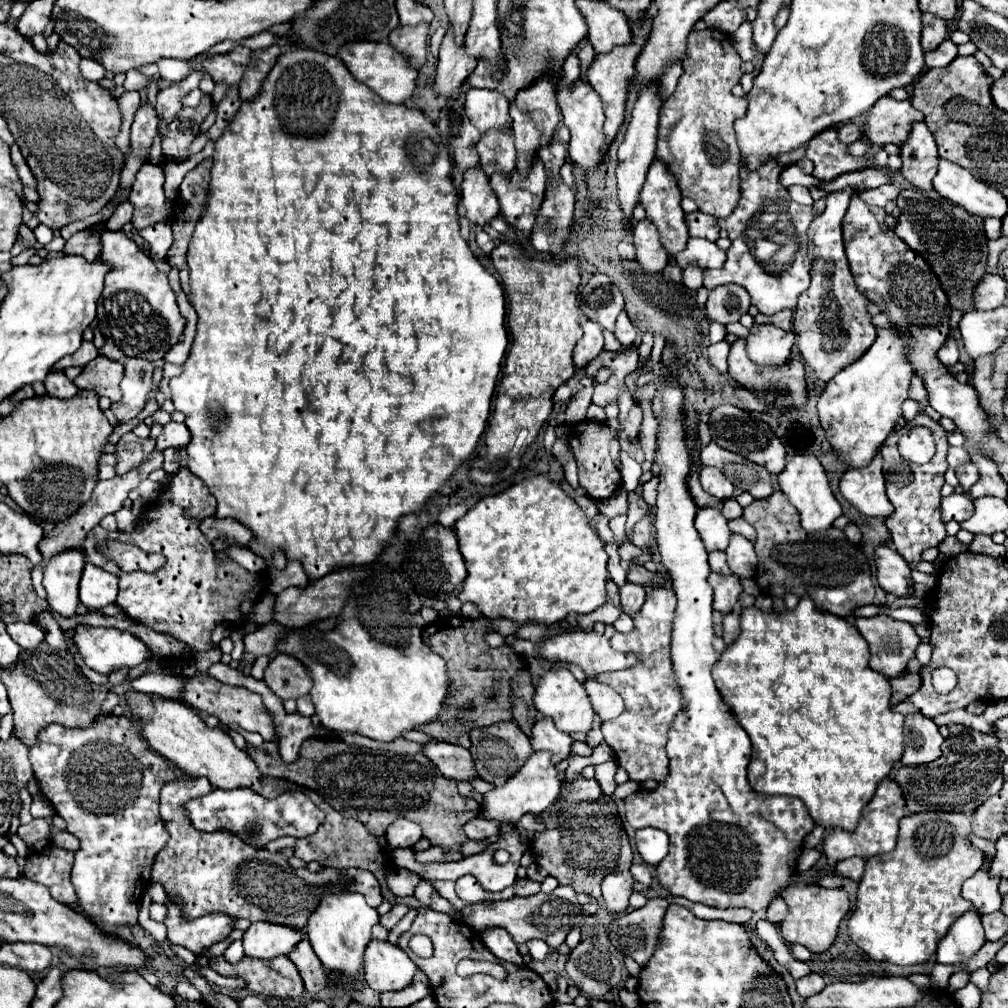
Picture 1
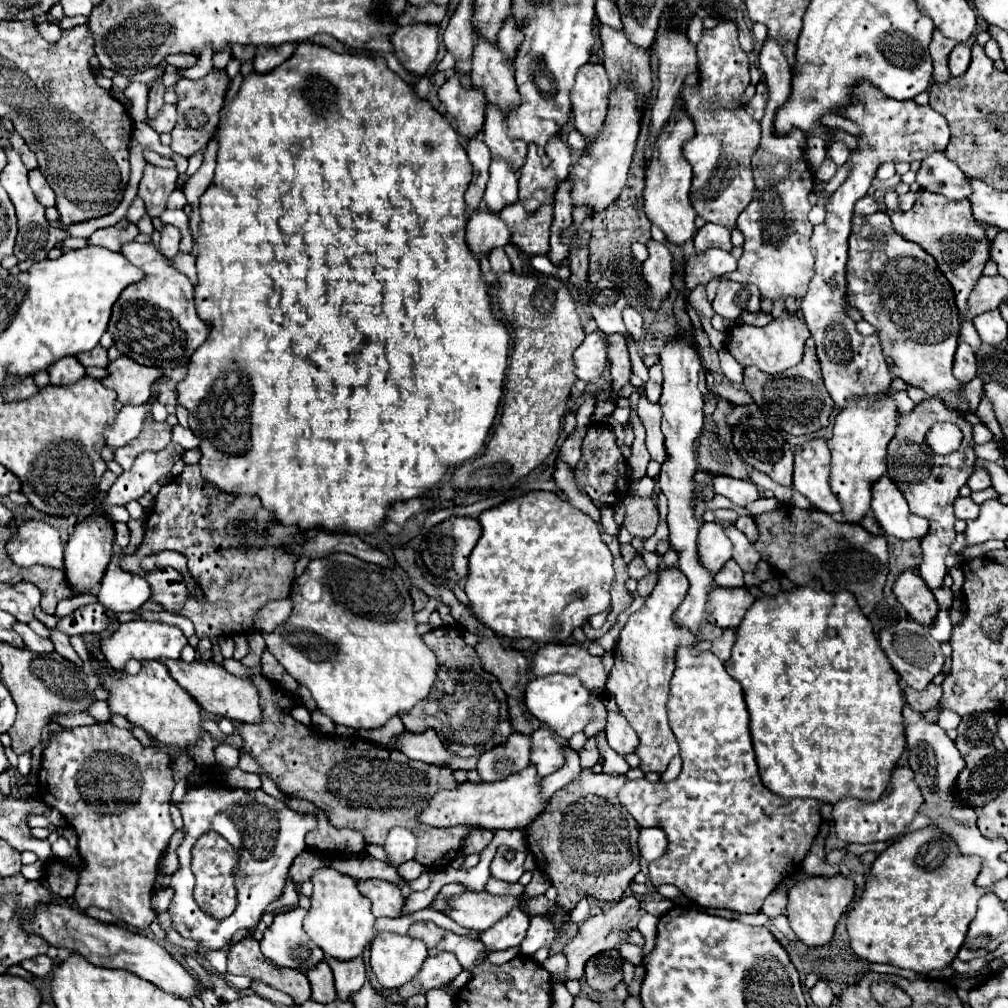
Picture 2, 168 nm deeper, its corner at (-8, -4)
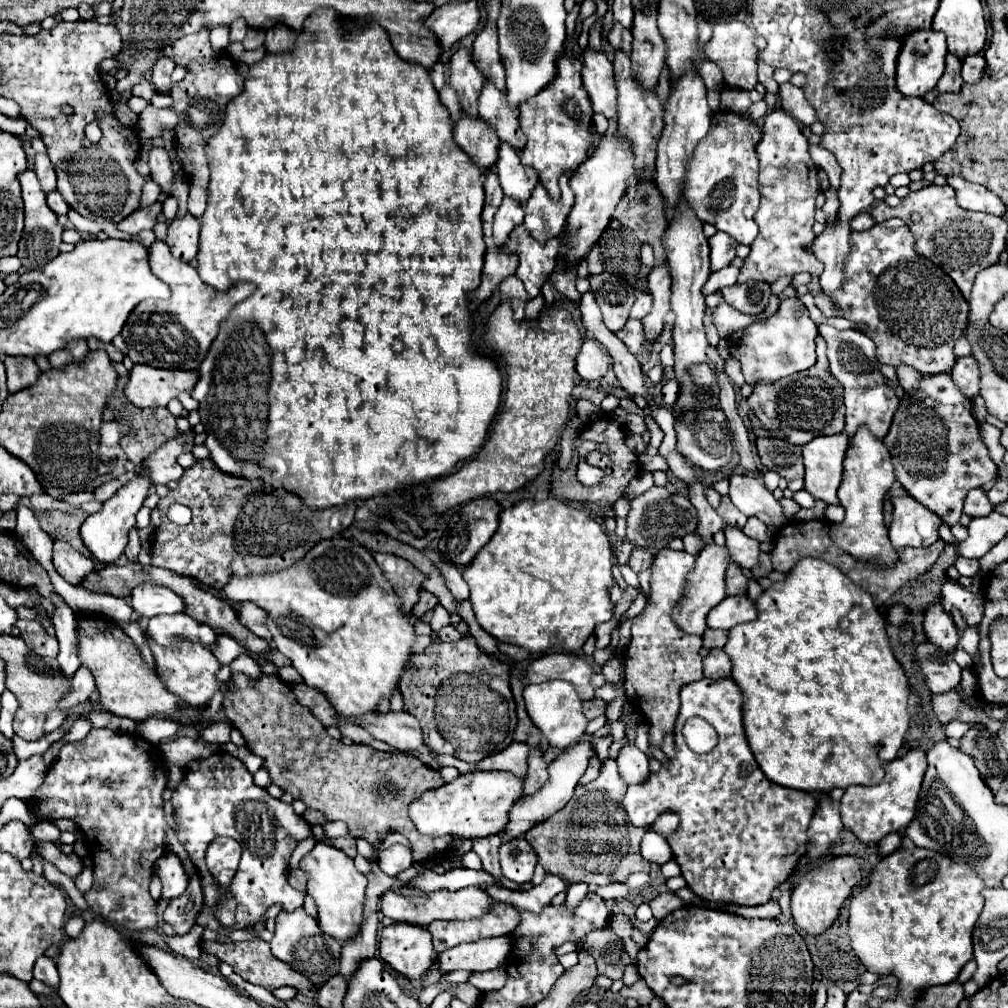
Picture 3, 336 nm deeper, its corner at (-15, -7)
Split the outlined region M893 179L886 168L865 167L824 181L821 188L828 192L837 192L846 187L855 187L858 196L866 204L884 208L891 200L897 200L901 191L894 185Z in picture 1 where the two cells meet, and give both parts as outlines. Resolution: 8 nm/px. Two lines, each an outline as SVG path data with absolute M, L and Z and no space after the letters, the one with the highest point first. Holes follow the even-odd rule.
M863 168L839 175L821 184L828 192L837 192L846 187L855 187L857 191L865 188L875 188L887 183L893 183L893 177L886 168Z
M887 183L875 188L862 189L857 193L866 204L884 208L891 200L897 200L900 191L894 183Z

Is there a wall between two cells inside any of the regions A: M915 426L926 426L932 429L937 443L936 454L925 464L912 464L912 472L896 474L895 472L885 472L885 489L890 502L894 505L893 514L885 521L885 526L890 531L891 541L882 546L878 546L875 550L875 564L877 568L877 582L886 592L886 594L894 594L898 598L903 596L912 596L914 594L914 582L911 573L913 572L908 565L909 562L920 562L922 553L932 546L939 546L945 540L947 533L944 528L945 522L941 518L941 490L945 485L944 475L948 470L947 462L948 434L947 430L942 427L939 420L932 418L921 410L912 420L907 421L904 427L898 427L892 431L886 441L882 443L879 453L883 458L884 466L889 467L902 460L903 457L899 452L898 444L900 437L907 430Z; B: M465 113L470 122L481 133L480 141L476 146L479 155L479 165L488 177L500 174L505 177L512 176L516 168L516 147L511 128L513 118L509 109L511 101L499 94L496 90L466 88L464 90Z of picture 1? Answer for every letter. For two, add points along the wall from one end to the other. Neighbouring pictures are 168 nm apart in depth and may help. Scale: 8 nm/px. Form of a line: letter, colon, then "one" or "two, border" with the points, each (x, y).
A: two, border (890, 541), (894, 549), (908, 563)
B: two, border (510, 131), (493, 128), (481, 134)

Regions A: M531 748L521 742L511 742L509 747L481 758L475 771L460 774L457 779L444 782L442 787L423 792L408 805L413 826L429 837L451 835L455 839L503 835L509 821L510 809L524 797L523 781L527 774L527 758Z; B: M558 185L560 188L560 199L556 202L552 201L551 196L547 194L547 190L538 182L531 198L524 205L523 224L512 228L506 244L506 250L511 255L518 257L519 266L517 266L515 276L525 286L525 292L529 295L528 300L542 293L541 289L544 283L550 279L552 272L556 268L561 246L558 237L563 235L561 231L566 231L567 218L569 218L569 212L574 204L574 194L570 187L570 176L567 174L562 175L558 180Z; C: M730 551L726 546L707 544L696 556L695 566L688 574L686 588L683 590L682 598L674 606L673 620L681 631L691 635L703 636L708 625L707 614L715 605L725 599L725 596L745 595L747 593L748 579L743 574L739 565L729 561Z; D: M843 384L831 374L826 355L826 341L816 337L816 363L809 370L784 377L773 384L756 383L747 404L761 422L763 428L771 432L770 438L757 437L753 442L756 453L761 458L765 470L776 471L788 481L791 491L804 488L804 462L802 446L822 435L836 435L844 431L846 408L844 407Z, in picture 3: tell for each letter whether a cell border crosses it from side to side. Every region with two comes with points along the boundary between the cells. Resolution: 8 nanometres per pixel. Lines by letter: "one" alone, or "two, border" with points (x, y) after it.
A: two, border (477, 770), (510, 771), (521, 779)
B: two, border (523, 224), (524, 228), (541, 243), (549, 238), (557, 238)
C: two, border (729, 561), (724, 574), (724, 593), (726, 595)
D: two, border (772, 436), (783, 438), (801, 446)

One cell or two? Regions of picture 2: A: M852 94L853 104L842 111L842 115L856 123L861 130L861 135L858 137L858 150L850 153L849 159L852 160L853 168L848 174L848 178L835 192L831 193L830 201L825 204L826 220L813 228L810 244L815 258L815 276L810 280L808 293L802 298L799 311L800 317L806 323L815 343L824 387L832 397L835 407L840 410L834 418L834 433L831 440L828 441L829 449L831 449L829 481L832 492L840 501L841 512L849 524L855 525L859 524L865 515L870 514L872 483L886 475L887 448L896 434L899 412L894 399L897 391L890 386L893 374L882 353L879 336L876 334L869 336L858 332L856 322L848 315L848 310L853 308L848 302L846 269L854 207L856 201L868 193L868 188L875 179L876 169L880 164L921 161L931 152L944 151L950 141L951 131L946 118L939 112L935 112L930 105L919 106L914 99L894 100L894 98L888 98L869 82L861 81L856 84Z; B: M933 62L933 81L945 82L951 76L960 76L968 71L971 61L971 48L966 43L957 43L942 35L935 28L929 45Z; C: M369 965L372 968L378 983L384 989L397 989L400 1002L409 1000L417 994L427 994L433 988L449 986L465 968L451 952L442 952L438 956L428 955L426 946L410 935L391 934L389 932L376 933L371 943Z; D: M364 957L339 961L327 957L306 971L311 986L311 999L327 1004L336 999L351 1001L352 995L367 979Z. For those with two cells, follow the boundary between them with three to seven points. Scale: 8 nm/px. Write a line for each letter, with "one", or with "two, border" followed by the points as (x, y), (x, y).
A: two, border (890, 388), (873, 400), (867, 400), (864, 397), (853, 398), (839, 409)
B: two, border (957, 43), (949, 52), (947, 58), (947, 68), (951, 75)
C: two, border (428, 955), (423, 960), (415, 976), (397, 989)
D: two, border (326, 958), (333, 976), (337, 998)

